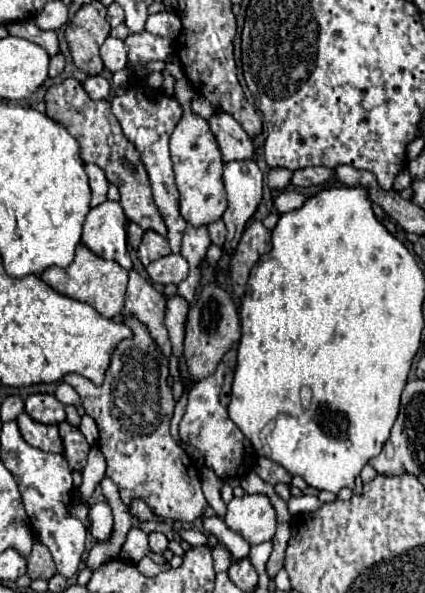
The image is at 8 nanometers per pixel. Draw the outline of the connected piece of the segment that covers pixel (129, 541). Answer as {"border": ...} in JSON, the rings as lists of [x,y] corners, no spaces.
{"border":[[[132,528],[132,530],[128,532],[128,536],[126,536],[124,546],[120,548],[118,558],[124,560],[124,562],[138,564],[148,552],[150,552],[150,548],[148,548],[148,536],[146,536],[142,530]]]}

